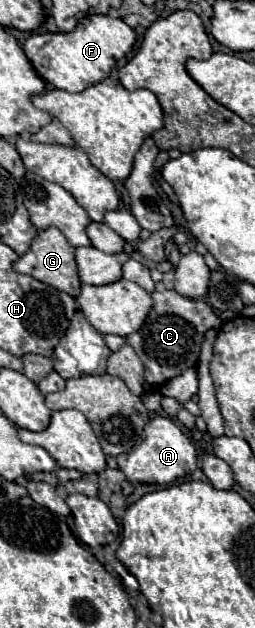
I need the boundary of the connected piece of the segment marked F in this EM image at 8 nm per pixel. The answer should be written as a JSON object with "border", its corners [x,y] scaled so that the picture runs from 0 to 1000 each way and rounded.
{"border":[[[333,25],[310,32],[302,45],[271,54],[176,51],[129,54],[98,64],[90,80],[106,92],[129,99],[153,121],[192,131],[208,140],[263,143],[263,146],[325,146],[365,134],[404,131],[467,92],[498,89],[522,80],[537,57],[514,41],[498,41],[475,29],[435,25]]]}

